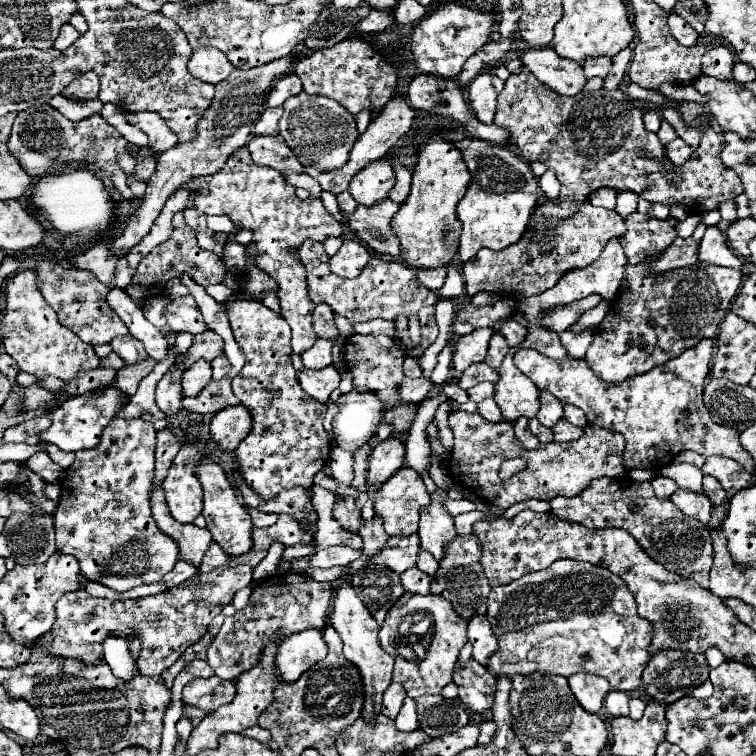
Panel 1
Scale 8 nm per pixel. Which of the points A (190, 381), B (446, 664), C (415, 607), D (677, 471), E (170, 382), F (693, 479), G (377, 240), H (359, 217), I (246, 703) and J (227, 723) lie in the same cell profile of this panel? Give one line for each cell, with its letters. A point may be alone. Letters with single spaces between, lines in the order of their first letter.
A
B C
D F
E
G H
I J

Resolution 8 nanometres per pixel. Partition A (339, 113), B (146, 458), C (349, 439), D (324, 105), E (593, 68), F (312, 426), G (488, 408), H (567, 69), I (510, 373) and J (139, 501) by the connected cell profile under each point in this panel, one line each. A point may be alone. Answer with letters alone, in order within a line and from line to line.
A D
B J
C
E
F
G
H
I

